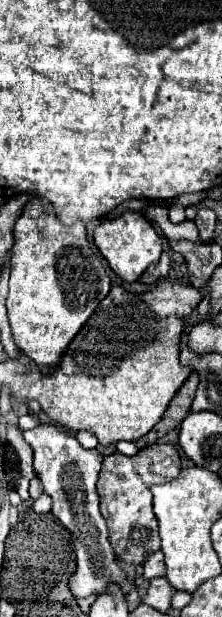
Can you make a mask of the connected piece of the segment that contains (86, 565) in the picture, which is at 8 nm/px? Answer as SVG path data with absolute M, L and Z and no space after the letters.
M38 424L32 430L24 430L24 440L34 450L34 470L40 478L44 492L52 496L52 514L72 532L78 568L70 580L70 590L76 598L84 598L88 594L104 592L110 582L116 582L126 594L132 586L132 580L124 570L116 566L114 550L108 542L108 528L100 514L96 480L102 464L102 454L98 450L86 450L78 444L74 436L60 432L52 424Z

